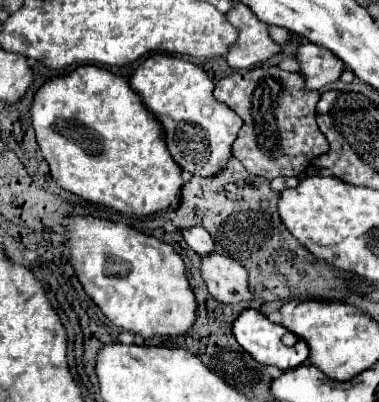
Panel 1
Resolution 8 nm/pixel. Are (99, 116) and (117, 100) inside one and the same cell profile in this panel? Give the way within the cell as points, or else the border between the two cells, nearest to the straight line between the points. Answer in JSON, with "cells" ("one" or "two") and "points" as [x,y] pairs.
{"cells":"one","points":[[105,107]]}

